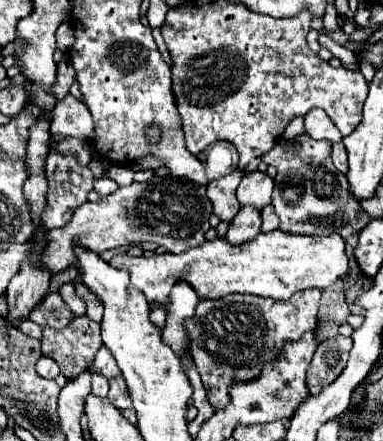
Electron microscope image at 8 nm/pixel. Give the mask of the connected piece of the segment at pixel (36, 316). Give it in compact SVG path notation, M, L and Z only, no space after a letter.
M58 292L48 294L32 312L30 316L32 322L36 322L42 328L52 328L52 330L62 330L70 324L72 320L72 312L66 306L66 302L62 300L62 296Z

